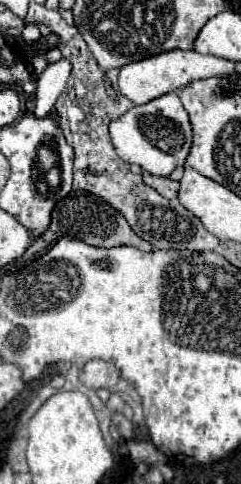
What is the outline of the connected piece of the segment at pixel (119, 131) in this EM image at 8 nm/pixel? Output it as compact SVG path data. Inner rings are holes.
M175 92L163 94L153 102L133 106L117 120L109 124L109 136L115 152L123 162L139 164L145 172L155 176L169 176L175 166L185 164L185 158L191 148L191 122L189 116Z

